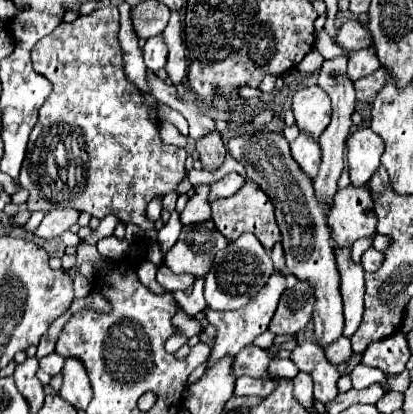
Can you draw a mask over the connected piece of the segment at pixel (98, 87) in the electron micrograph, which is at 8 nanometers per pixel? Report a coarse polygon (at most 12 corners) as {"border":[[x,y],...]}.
{"border":[[119,10],[33,46],[53,84],[19,182],[29,212],[145,208],[185,178],[123,74]]}

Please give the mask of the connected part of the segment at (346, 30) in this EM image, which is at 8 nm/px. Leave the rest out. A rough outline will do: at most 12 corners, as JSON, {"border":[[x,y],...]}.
{"border":[[357,20],[339,28],[335,44],[345,52],[371,46],[371,34]]}

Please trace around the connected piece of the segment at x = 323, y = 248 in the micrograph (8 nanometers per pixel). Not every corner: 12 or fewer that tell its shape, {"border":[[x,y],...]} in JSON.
{"border":[[283,134],[227,142],[273,202],[287,272],[315,286],[315,338],[343,336],[333,240]]}

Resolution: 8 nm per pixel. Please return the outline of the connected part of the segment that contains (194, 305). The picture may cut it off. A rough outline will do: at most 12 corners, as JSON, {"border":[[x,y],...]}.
{"border":[[195,278],[191,296],[175,292],[175,300],[189,316],[207,306],[203,278]]}

